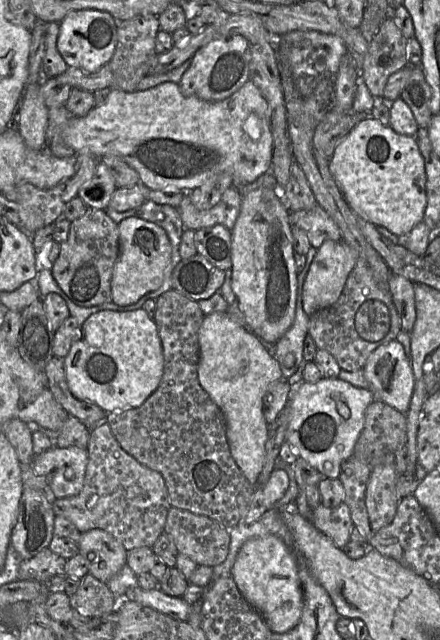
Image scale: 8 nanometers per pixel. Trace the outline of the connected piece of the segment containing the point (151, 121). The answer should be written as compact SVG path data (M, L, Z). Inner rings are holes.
M250 79L230 97L217 102L204 101L196 96L185 96L181 92L180 85L174 82L163 82L154 88L143 91L126 92L120 89L111 89L108 98L102 105L93 107L85 116L71 118L62 132L62 137L68 145L73 147L76 153L93 154L98 158L106 154L121 157L129 166L136 170L140 176L140 182L151 190L178 189L189 193L220 173L231 174L235 179L234 185L249 184L264 173L269 172L272 164L271 110L259 88Z

